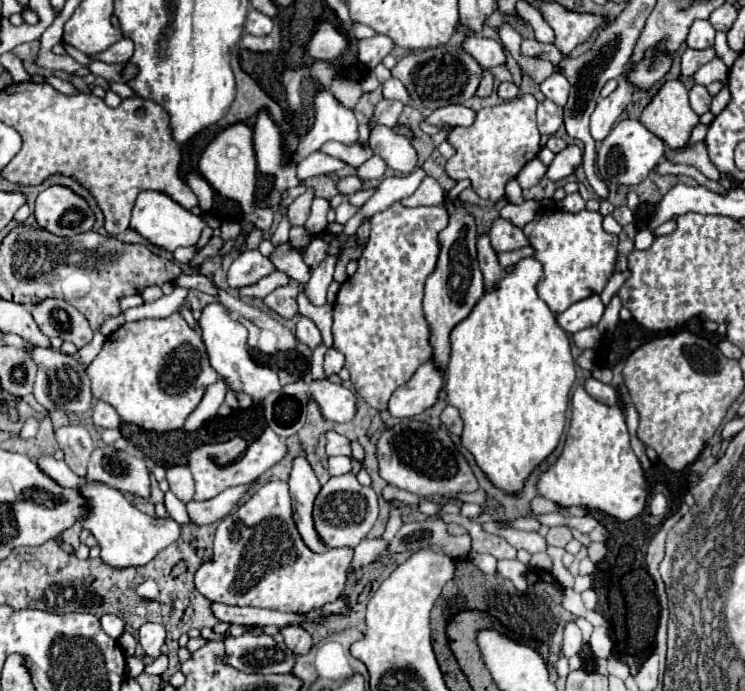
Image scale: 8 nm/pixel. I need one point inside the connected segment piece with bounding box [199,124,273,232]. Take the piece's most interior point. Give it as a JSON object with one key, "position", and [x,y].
{"position":[228,164]}

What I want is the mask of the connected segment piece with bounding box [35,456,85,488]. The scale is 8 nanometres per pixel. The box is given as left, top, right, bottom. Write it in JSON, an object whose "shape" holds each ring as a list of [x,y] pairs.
{"shape":[[[39,456],[35,462],[41,468],[41,472],[45,472],[51,480],[61,484],[63,488],[79,488],[85,482],[85,478],[71,472],[63,460],[55,460],[53,456]]]}

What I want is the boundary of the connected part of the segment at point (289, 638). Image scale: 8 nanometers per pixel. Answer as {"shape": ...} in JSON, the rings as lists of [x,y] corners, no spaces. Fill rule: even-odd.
{"shape":[[[289,626],[289,628],[281,628],[279,630],[285,638],[285,644],[295,652],[295,654],[305,654],[311,650],[313,640],[309,636],[307,630],[303,630],[301,626]]]}

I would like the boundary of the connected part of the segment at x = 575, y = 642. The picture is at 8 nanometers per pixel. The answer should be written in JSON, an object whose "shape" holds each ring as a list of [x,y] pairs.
{"shape":[[[569,622],[565,626],[565,638],[563,638],[563,656],[571,658],[575,654],[579,654],[579,650],[583,648],[583,640],[581,640],[581,630],[575,622]]]}

